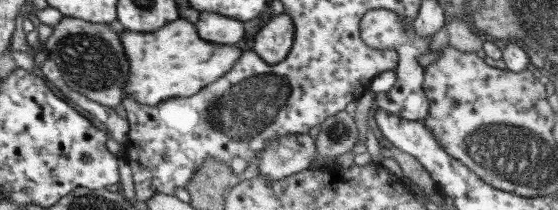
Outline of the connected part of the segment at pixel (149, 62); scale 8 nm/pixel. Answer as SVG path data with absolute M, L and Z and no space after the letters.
M180 18L168 23L154 33L120 33L122 43L126 43L126 55L130 61L130 79L126 84L126 97L148 106L160 106L173 98L188 98L202 91L206 85L218 81L226 75L234 63L241 59L244 50L232 45L214 45L204 41L196 25Z

